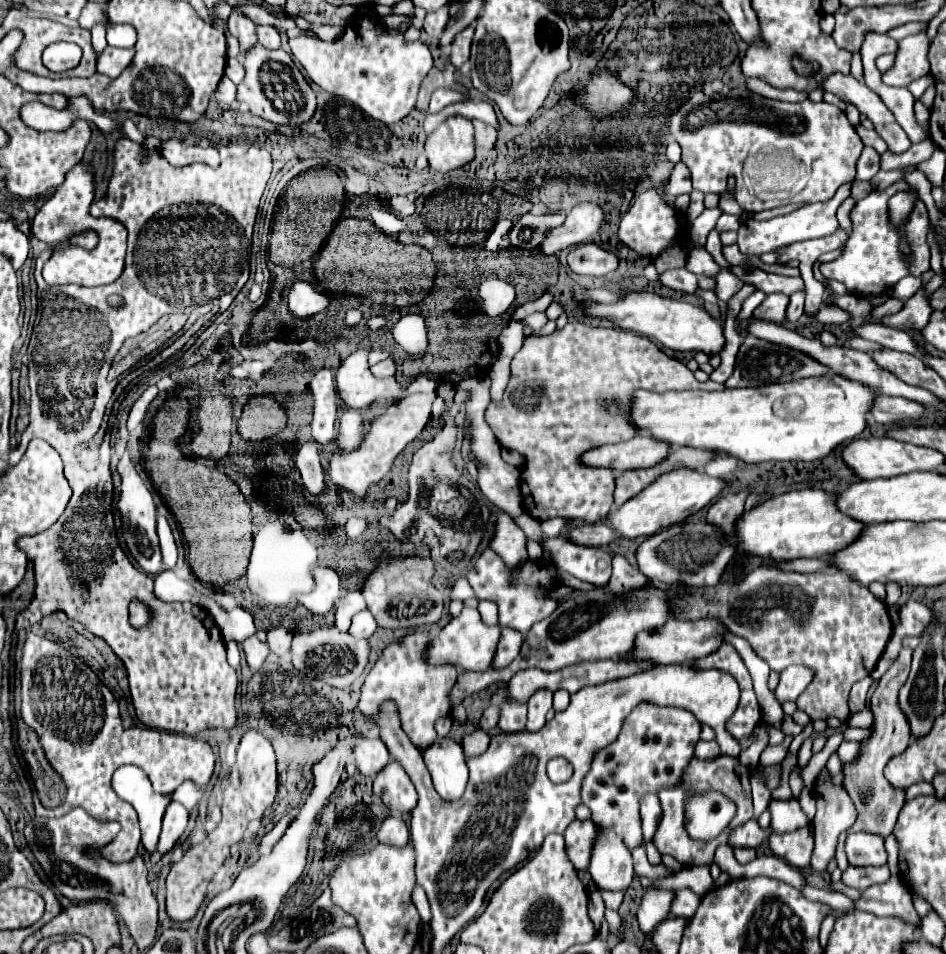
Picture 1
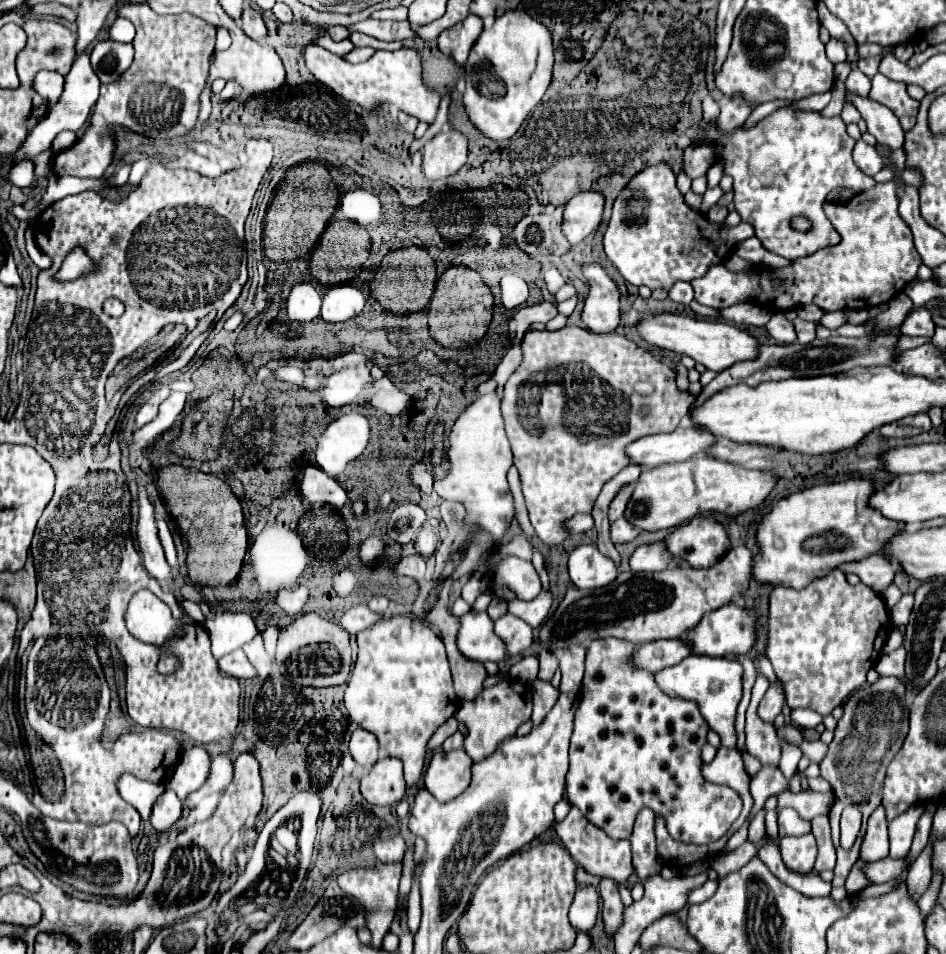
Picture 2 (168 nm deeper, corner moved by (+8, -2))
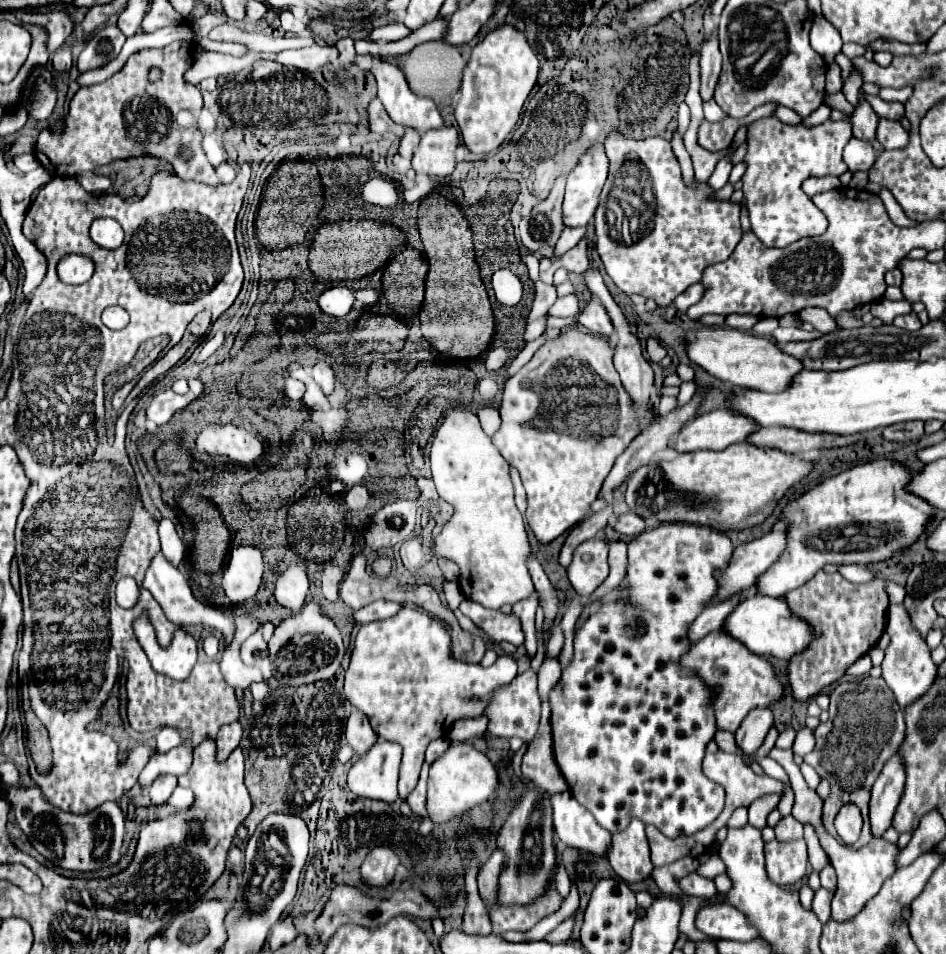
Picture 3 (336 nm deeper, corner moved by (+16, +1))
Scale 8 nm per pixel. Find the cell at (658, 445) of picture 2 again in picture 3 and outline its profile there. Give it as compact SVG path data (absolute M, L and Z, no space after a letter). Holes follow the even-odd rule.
M718 408L714 412L702 414L688 422L674 444L678 452L694 452L694 450L724 450L730 444L744 442L758 424L738 414L732 408Z

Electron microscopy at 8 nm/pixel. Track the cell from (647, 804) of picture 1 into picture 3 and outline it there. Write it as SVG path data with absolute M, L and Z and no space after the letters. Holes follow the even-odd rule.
M632 820L626 830L612 834L608 860L624 882L642 882L652 874L654 866L650 862L644 824L640 820Z

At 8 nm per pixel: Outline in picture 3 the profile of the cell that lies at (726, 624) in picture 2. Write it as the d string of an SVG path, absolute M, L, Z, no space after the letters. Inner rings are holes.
M760 594L746 598L732 612L732 616L728 616L728 622L724 624L724 628L734 638L740 638L740 642L744 642L744 646L748 646L748 650L762 654L762 656L782 658L782 660L790 660L794 654L806 650L814 638L812 626L804 618L798 618L790 610L790 606L784 598L772 598L772 596L760 596Z

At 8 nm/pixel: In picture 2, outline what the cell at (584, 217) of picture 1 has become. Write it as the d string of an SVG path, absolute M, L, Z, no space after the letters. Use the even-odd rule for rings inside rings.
M594 191L578 193L568 201L564 209L562 233L570 245L580 243L592 231L598 229L602 219L602 207L604 207L604 197Z

